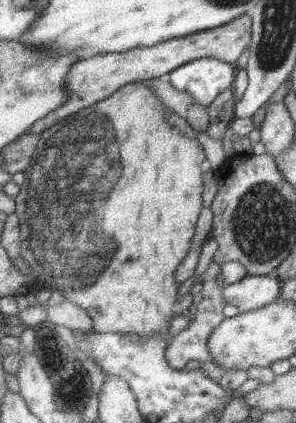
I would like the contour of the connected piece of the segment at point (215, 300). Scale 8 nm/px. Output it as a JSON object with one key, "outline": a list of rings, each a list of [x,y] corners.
{"outline":[[[210,262],[209,267],[202,274],[202,300],[197,305],[197,309],[193,314],[193,321],[191,325],[186,329],[180,331],[168,345],[166,356],[168,362],[172,368],[177,370],[190,370],[192,367],[199,369],[210,380],[214,380],[216,384],[219,384],[222,388],[228,390],[235,390],[247,379],[247,372],[244,370],[226,370],[218,367],[212,359],[210,359],[210,353],[208,353],[207,345],[208,338],[212,333],[212,330],[222,322],[225,318],[222,313],[222,309],[225,306],[224,300],[222,300],[222,288],[224,284],[221,277],[221,267],[217,265],[217,262]]]}

